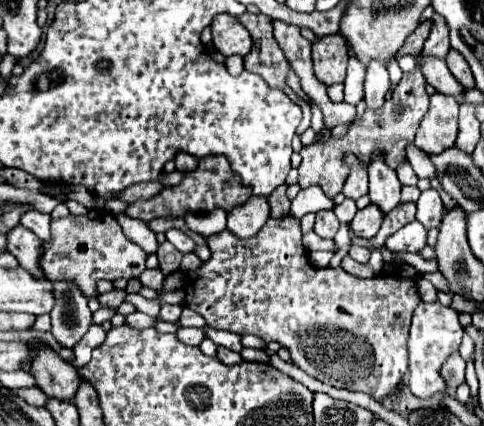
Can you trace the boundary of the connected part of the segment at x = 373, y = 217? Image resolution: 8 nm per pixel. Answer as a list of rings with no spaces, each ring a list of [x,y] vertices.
[[[369,203],[365,209],[359,209],[359,211],[357,211],[357,215],[355,215],[353,221],[351,221],[351,229],[353,229],[359,237],[371,239],[371,237],[377,235],[383,219],[385,219],[385,213],[383,213],[375,203]]]

